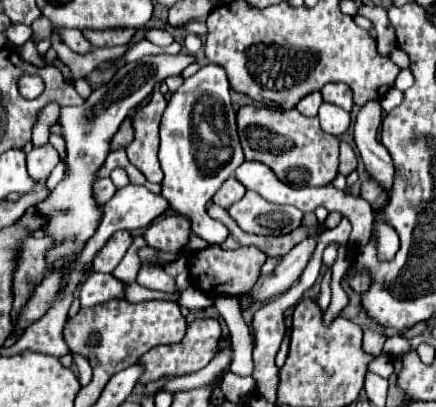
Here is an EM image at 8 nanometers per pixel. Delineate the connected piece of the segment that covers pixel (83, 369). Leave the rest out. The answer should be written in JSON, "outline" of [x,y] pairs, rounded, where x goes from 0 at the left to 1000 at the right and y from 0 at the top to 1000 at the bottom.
{"outline":[[[161,870],[167,875],[174,907],[179,907],[179,921],[183,921],[183,946],[202,946],[206,931],[211,931],[211,902],[206,902],[206,892],[186,872]]]}

